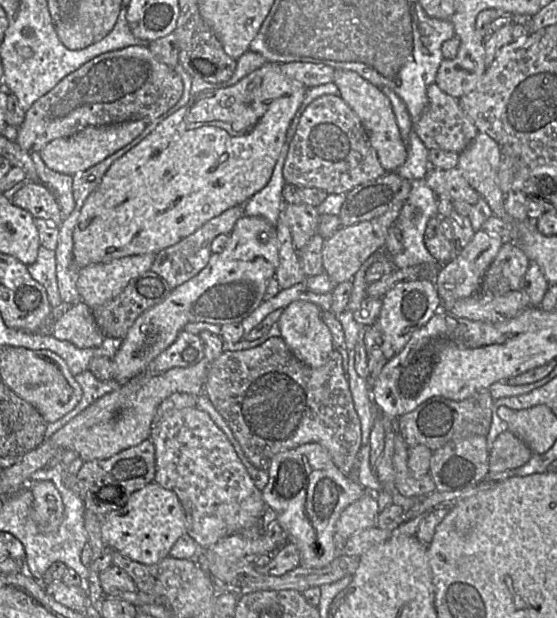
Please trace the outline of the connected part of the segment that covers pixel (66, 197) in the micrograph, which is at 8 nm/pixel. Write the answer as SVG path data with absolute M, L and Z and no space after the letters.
M30 152L39 182L45 185L54 195L62 212L62 219L66 219L75 207L72 192L72 175L56 172L48 168L38 152Z

